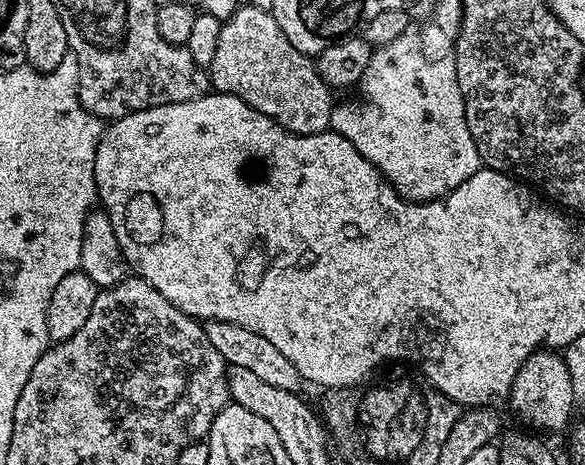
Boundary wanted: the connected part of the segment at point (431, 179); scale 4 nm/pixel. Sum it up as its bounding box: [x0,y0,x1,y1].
[330,30,480,200]

